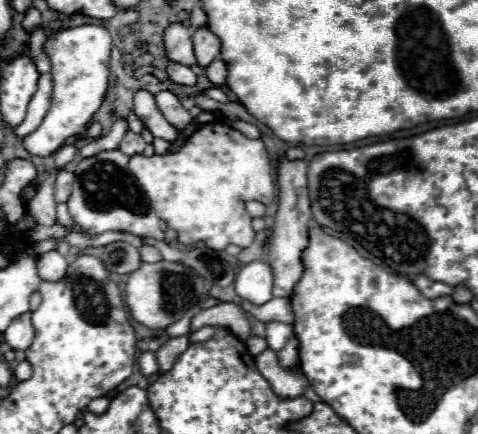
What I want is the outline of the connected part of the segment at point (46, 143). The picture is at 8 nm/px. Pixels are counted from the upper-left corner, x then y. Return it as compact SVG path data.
M78 25L72 29L60 29L46 37L44 53L52 65L52 101L42 125L24 139L24 147L30 155L48 157L56 153L68 137L78 137L86 131L88 121L96 113L96 85L108 85L108 61L110 57L90 57L90 25Z

